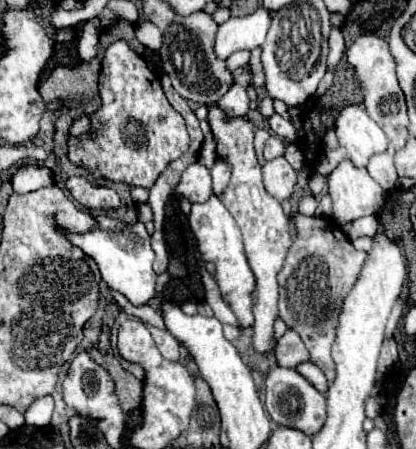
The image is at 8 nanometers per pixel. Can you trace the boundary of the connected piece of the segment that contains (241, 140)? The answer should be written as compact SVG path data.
M216 103L208 105L208 125L212 129L216 141L216 161L226 161L232 169L230 183L226 191L220 195L222 203L238 223L244 239L244 249L248 257L248 265L256 279L256 289L252 293L252 313L254 313L254 349L256 351L272 351L274 349L274 319L278 317L276 301L278 301L278 283L276 275L282 269L286 253L292 245L288 233L288 217L282 207L266 195L262 185L262 167L258 163L254 151L254 133L256 123L250 117L228 117Z

